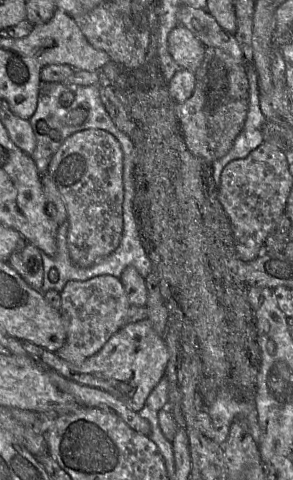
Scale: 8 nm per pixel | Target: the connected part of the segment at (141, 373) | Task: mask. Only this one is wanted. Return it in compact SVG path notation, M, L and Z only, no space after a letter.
M144 319L123 325L97 353L80 364L69 363L46 349L39 360L68 379L110 393L138 413L151 391L165 376L169 352L164 337L154 330L148 319Z

